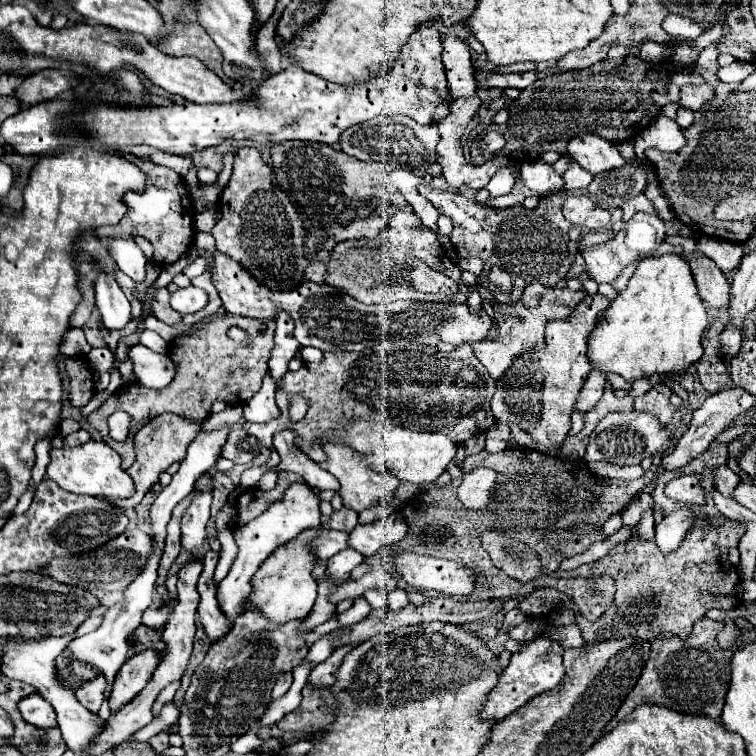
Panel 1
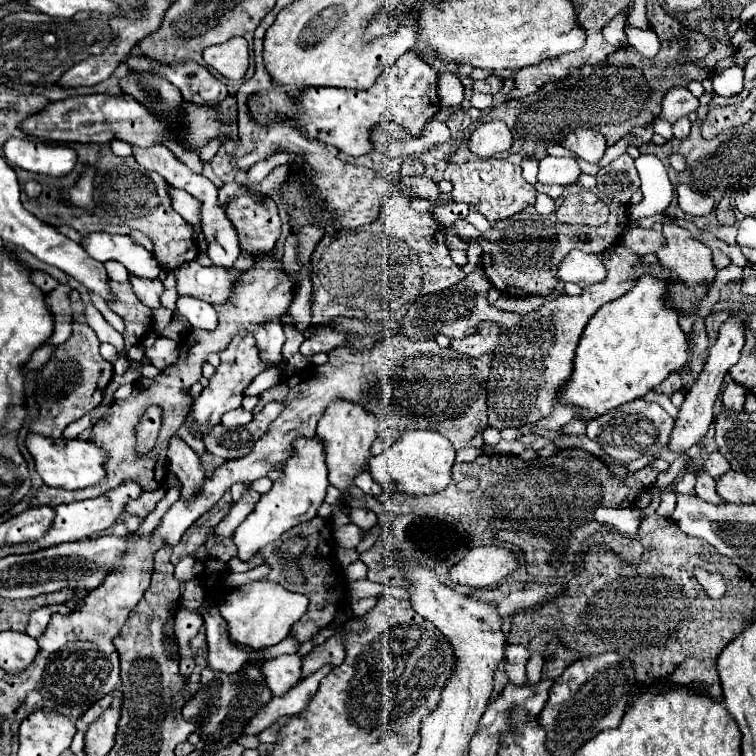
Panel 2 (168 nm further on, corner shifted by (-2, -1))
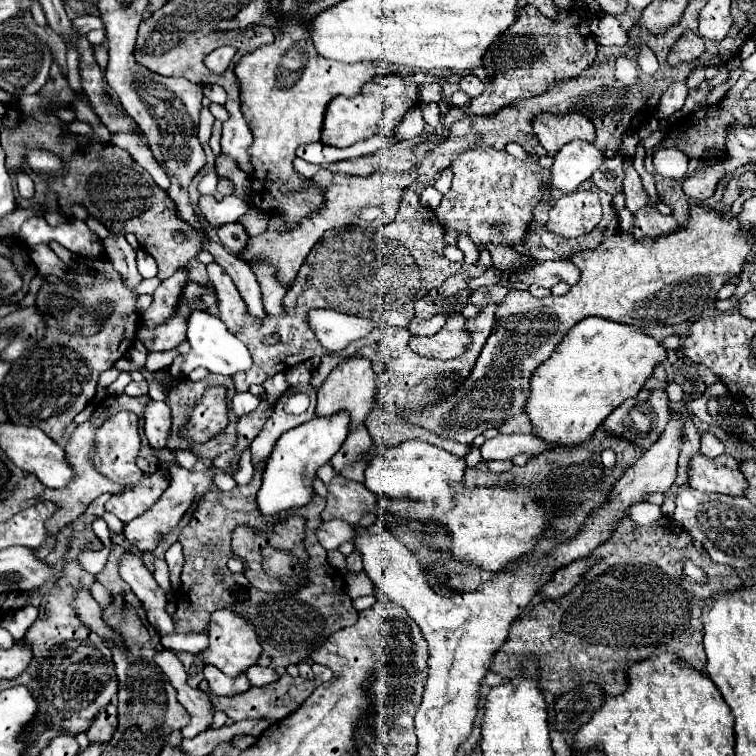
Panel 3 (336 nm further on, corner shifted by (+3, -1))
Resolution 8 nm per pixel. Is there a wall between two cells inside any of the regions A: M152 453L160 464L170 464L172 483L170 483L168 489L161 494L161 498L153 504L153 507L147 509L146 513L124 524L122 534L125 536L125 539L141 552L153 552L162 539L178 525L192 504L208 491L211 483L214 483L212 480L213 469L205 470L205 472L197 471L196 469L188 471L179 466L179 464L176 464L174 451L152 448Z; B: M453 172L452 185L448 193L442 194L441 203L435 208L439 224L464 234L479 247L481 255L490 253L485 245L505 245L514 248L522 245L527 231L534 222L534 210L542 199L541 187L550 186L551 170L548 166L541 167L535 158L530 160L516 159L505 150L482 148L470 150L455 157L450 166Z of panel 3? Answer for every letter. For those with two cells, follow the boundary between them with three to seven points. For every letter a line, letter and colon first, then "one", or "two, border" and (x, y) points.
A: one
B: one

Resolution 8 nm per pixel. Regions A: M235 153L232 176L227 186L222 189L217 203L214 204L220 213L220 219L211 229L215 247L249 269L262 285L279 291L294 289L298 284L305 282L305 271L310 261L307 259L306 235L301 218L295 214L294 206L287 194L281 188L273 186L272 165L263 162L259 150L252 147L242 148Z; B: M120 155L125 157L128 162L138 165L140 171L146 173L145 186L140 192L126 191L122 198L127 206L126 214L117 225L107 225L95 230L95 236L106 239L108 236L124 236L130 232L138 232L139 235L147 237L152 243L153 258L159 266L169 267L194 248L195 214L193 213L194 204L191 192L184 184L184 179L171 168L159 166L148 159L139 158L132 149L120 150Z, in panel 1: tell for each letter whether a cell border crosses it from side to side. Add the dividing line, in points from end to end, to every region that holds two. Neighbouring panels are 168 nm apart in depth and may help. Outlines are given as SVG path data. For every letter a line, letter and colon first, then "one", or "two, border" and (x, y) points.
A: one
B: one

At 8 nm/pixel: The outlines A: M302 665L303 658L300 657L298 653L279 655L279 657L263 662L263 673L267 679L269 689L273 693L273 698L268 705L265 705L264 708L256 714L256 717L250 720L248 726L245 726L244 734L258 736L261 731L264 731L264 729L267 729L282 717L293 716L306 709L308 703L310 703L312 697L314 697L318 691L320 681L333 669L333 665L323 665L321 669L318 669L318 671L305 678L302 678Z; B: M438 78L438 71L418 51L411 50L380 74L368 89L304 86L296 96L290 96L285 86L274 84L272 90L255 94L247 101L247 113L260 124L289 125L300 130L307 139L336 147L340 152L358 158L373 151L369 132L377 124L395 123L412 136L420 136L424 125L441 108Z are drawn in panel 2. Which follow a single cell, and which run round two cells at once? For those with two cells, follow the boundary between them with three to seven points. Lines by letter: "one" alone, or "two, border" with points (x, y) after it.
A: two, border (302, 678), (283, 696), (273, 696)
B: one

